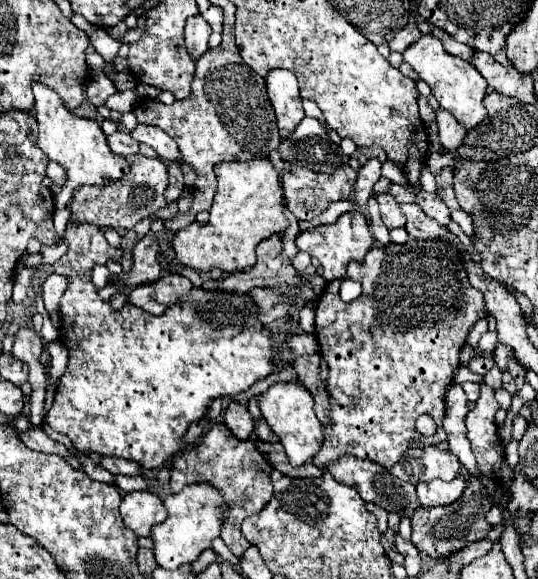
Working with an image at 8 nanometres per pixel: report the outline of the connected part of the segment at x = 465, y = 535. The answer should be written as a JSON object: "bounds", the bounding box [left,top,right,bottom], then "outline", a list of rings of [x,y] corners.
{"bounds":[412,478,492,558],"outline":[[[467,478],[466,485],[468,485],[466,486],[468,490],[464,490],[464,494],[458,502],[454,502],[450,506],[416,510],[416,514],[412,518],[412,540],[420,552],[424,552],[432,558],[444,558],[488,534],[488,530],[492,526],[484,520],[484,514],[492,508],[492,500],[488,498],[486,490],[481,490],[485,487],[478,478]]]}

